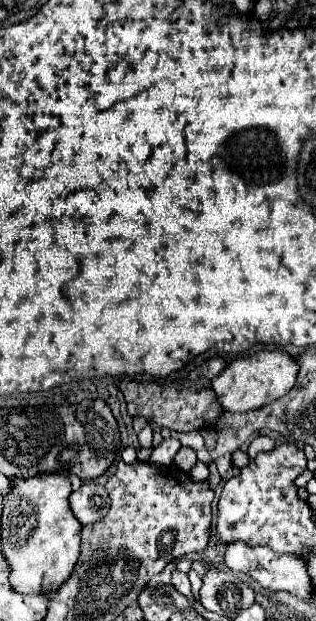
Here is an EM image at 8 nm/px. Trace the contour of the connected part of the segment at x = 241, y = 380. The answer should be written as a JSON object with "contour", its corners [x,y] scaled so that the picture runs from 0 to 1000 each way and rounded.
{"contour":[[[823,564],[797,573],[766,573],[734,580],[671,615],[696,651],[722,663],[785,663],[861,651],[892,641],[937,615],[943,586],[892,564]]]}

